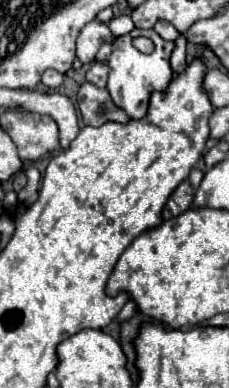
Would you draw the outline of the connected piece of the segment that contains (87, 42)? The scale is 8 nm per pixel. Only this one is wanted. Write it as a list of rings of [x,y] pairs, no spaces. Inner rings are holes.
[[[88,22],[80,36],[78,36],[78,42],[76,42],[76,58],[82,62],[82,64],[92,64],[92,60],[96,58],[96,52],[98,48],[102,46],[102,42],[112,42],[114,40],[114,34],[110,32],[108,24],[102,24],[102,22]]]

